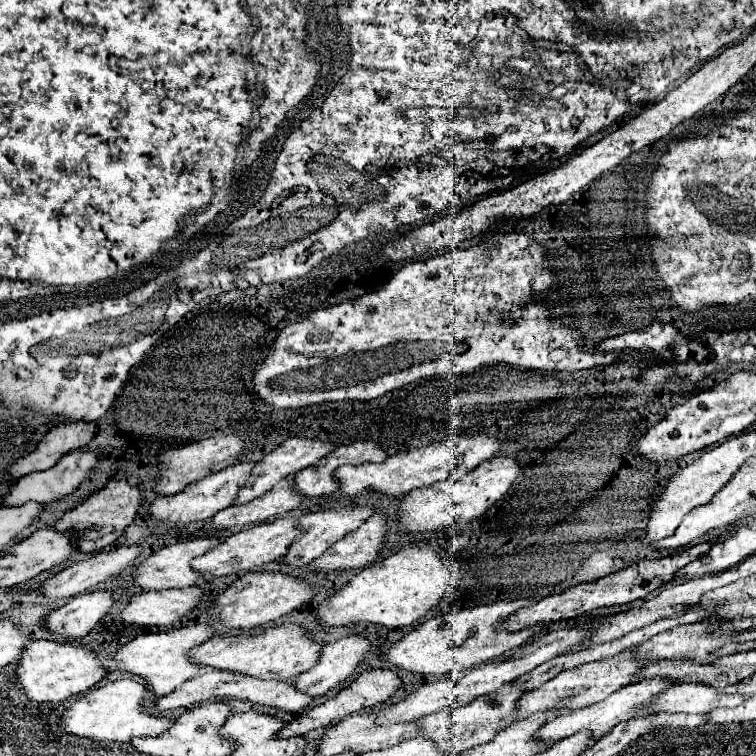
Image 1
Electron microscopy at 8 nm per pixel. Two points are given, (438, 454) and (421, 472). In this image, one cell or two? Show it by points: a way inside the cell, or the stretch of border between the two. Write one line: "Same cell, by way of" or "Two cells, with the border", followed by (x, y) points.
Same cell, by way of (427, 461)

